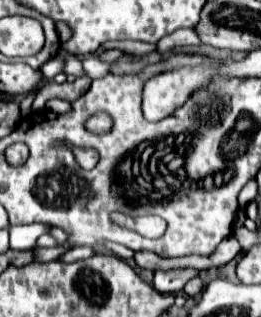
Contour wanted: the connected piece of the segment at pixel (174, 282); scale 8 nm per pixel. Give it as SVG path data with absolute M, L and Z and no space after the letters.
M185 269L185 271L155 271L153 273L153 289L159 291L159 293L177 293L183 289L183 285L197 277L197 271L195 269Z

